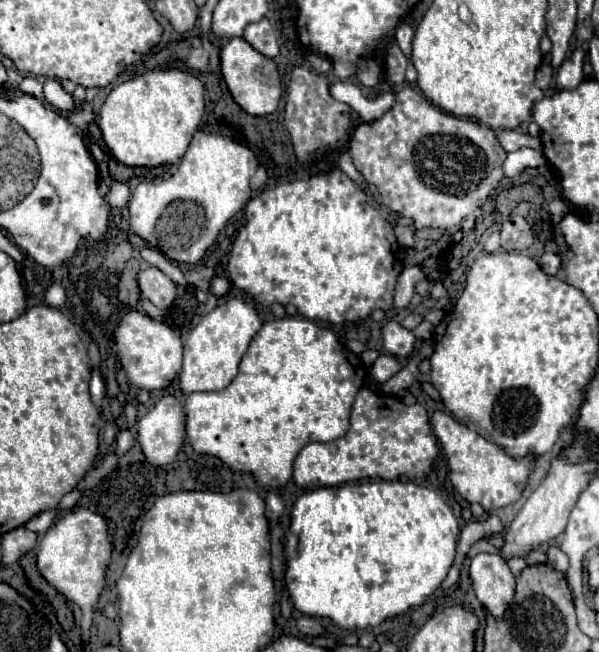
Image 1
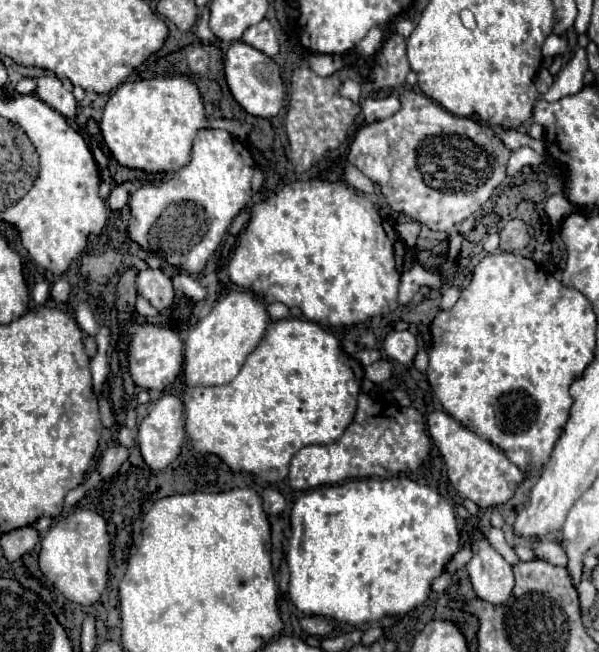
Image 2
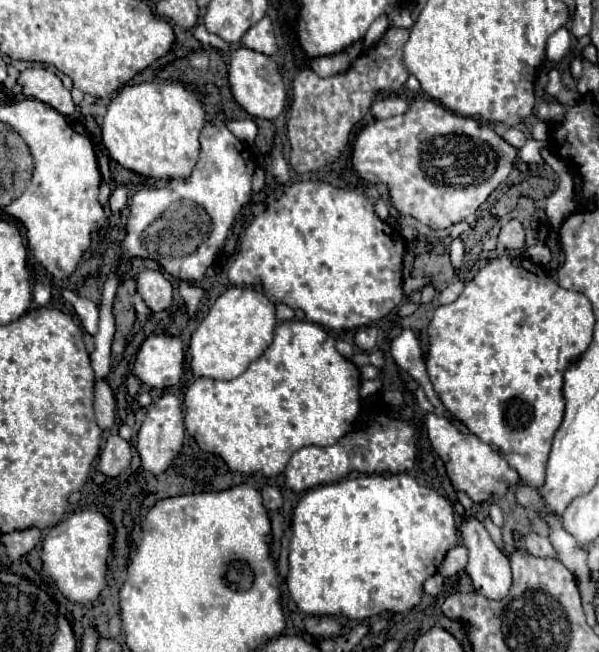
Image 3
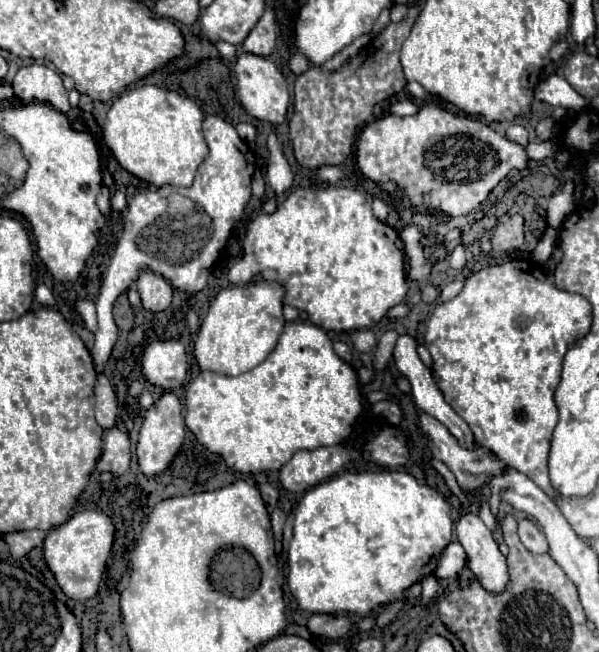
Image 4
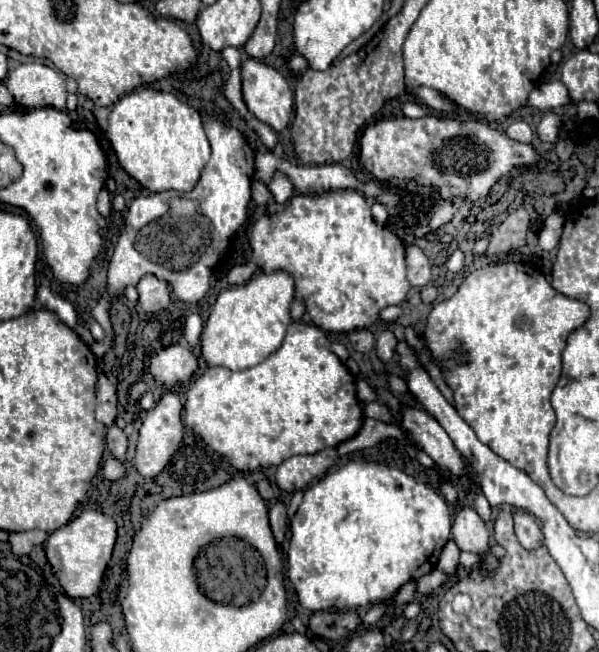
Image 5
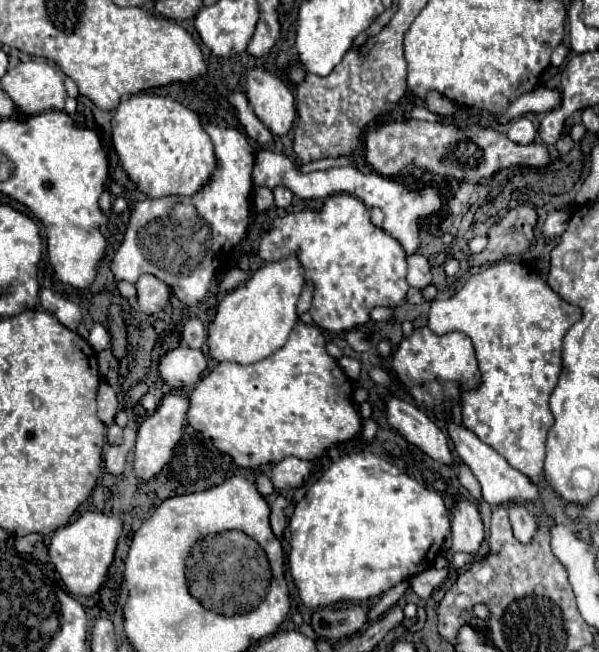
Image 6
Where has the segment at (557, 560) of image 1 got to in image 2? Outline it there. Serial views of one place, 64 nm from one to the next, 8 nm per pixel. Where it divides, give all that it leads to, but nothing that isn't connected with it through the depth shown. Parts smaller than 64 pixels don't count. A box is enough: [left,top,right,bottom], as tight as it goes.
[534,540,568,566]

